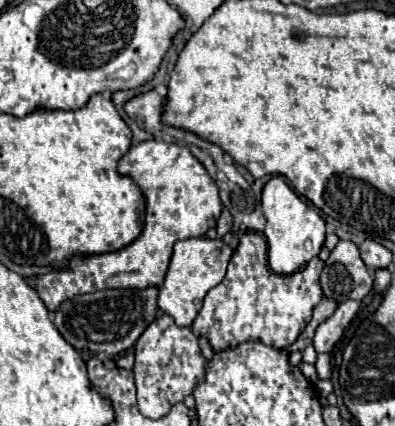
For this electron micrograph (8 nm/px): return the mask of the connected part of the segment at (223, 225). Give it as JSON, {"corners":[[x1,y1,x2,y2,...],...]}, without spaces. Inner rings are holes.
{"corners":[[224,208,222,214,220,214,220,218,218,218,218,226,216,226,218,238,224,238,224,236,230,232,230,228,232,228,232,216,230,216,230,212,226,212,226,208]]}

